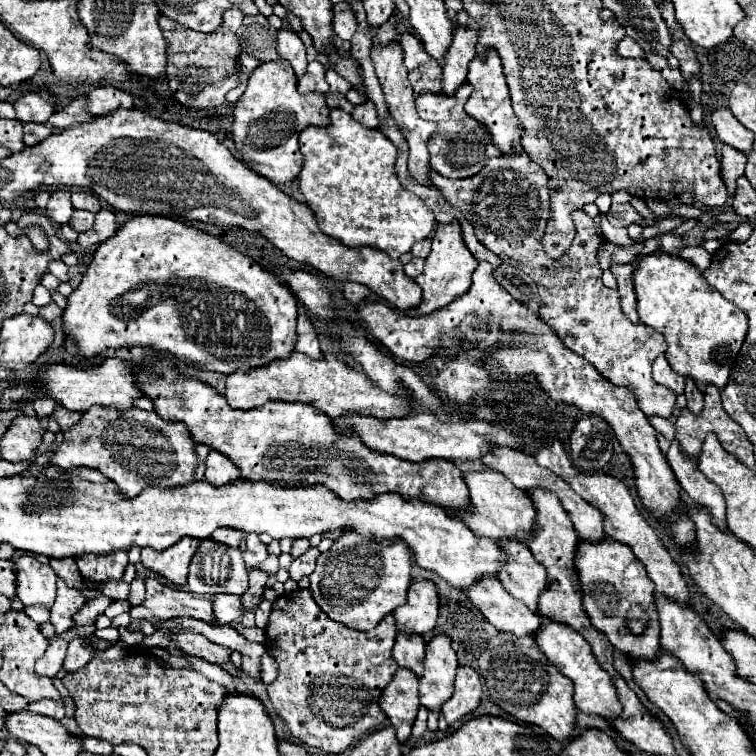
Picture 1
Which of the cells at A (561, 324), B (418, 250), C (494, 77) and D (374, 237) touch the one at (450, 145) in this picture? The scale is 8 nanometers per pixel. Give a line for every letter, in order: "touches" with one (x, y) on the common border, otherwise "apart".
A: touches (467, 176)
B: apart
C: touches (479, 120)
D: apart

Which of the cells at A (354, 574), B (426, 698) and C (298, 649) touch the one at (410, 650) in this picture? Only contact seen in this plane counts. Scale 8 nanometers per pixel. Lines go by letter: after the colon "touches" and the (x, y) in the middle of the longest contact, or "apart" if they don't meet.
A: apart
B: touches (423, 659)
C: touches (392, 649)

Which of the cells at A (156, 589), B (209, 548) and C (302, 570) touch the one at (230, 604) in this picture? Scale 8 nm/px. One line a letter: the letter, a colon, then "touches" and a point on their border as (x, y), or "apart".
A: touches (213, 612)
B: touches (227, 593)
C: apart

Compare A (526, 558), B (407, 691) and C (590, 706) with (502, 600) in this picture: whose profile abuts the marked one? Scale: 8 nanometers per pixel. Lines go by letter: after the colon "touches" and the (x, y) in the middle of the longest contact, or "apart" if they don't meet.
A: touches (514, 597)
B: apart
C: touches (539, 626)

